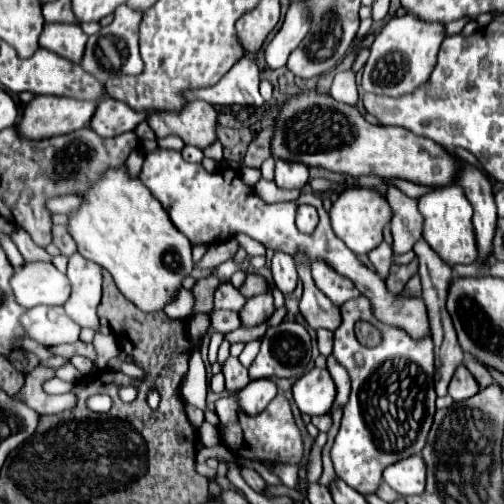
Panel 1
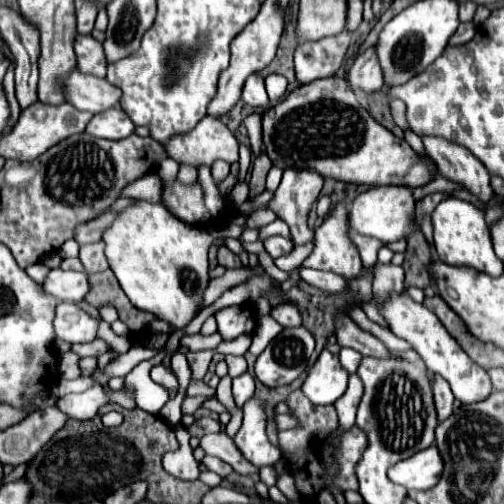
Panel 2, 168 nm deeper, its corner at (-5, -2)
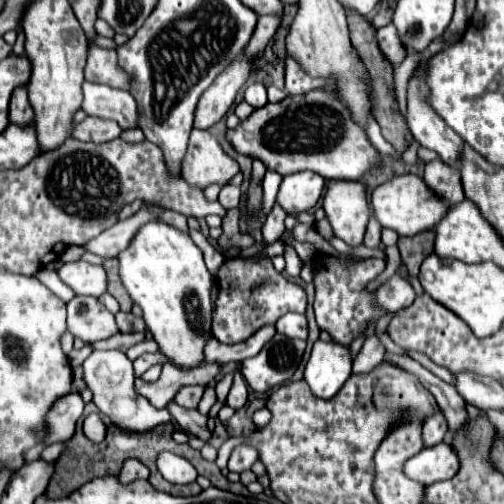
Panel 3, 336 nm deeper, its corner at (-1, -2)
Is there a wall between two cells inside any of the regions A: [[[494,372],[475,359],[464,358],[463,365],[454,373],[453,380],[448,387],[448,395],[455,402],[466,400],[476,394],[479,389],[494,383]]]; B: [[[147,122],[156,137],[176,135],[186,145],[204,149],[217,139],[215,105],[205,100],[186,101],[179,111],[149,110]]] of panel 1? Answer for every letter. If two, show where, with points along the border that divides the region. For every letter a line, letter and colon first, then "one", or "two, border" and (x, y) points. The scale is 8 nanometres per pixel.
A: two, border (463, 364), (476, 380), (479, 388)
B: one

